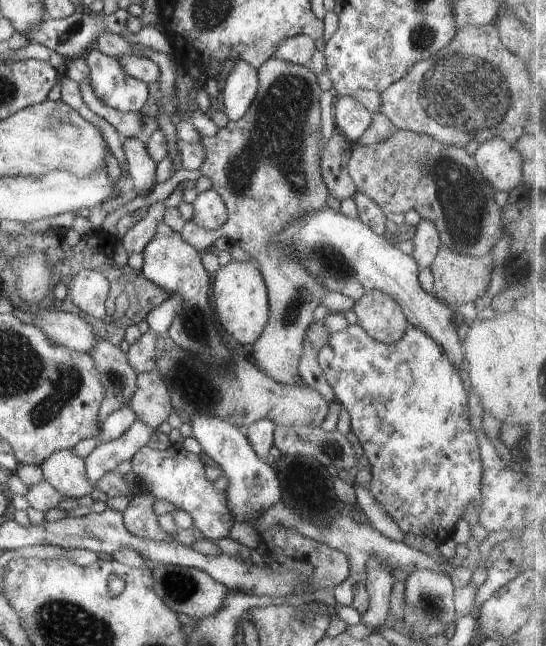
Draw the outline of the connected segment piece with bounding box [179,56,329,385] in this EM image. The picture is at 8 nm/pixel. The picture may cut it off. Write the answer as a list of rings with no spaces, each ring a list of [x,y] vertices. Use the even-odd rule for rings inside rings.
[[[269,57],[257,70],[259,87],[256,98],[253,98],[248,112],[235,121],[228,121],[226,126],[219,128],[213,137],[201,140],[206,160],[199,168],[204,176],[213,182],[213,189],[223,198],[228,218],[215,231],[206,231],[193,222],[186,221],[181,237],[184,242],[193,246],[199,252],[212,249],[214,242],[225,236],[232,245],[250,252],[254,262],[260,264],[269,300],[269,319],[260,334],[259,339],[249,348],[256,361],[256,366],[267,376],[283,385],[296,385],[300,377],[299,362],[303,353],[303,340],[312,324],[314,309],[319,300],[328,290],[312,278],[297,259],[291,255],[271,236],[283,229],[292,219],[298,218],[304,211],[328,207],[326,200],[329,190],[322,176],[320,164],[320,96],[323,92],[318,85],[317,74],[307,66],[294,64],[278,57]]]

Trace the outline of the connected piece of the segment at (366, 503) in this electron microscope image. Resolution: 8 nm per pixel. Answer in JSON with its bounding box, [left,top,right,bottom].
[350,480,404,543]

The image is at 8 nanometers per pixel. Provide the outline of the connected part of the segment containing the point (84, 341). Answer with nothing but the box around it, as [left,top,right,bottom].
[33,309,98,351]

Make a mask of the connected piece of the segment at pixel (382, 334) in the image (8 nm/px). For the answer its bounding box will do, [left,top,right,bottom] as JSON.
[352,290,410,344]

